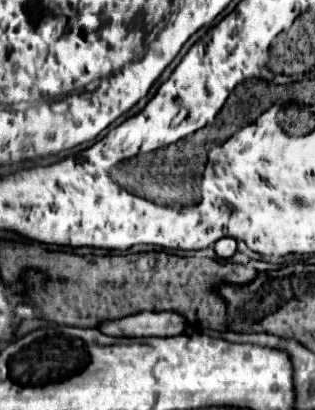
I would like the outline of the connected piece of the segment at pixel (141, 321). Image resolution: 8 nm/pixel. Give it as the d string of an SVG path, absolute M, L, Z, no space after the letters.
M139 312L121 320L109 320L99 330L107 336L179 336L187 320L177 312Z

